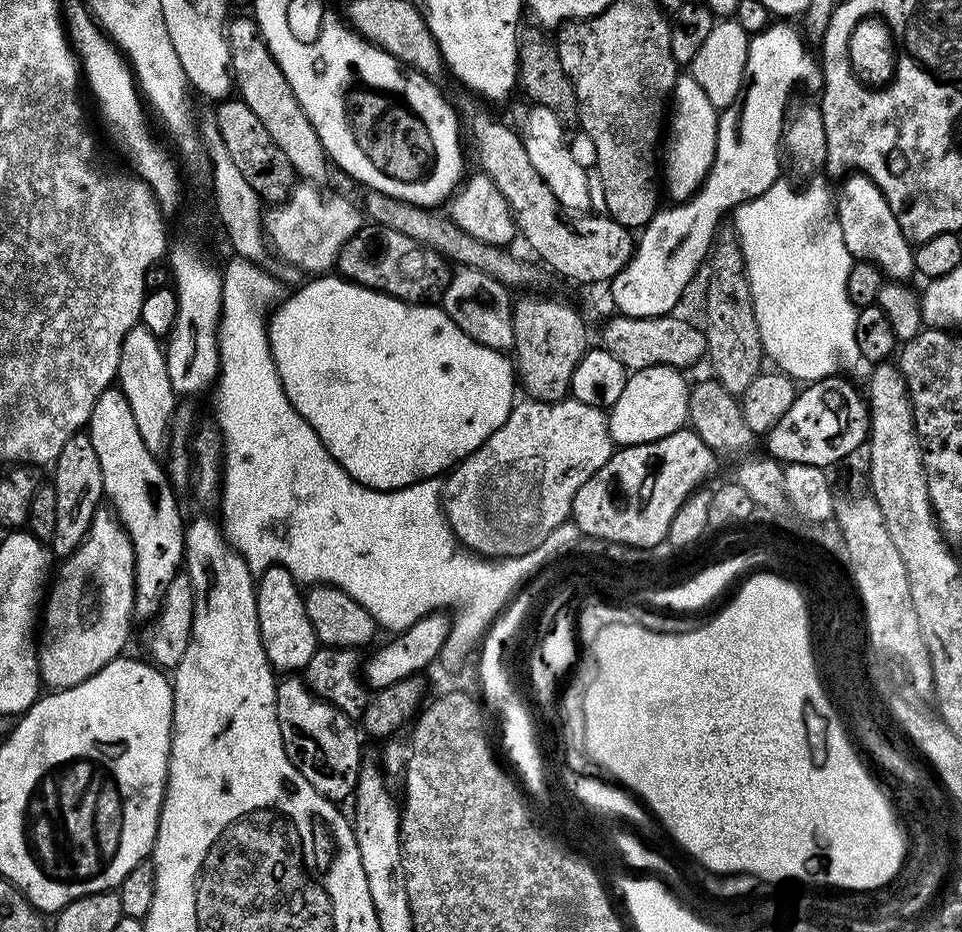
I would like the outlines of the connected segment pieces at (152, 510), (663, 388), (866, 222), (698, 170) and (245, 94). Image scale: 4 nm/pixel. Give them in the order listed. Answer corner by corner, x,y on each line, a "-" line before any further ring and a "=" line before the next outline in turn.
119,387
107,388
98,402
94,402
86,434
102,466
104,495
109,501
112,499
111,507
134,546
135,615
151,618
159,612
160,602
170,582
174,582
186,560
186,516
180,513
180,504
176,501
177,489
165,465
156,461
159,460
157,453
146,450
146,442
142,442
142,434
138,434
138,426
134,422
134,413
130,411
130,402
126,402
=
661,364
632,372
621,397
607,413
613,443
619,447
645,444
685,427
688,422
690,384
683,376
679,369
=
859,174
843,177
841,184
844,185
840,193
836,192
834,196
834,215
840,222
846,250
850,250
856,260
865,260
878,266
888,280
911,281
911,276
916,272
914,248
902,234
898,218
894,218
882,190
878,190
868,176
=
680,74
676,77
676,85
670,101
670,119
666,124
666,147
662,152
662,188
668,191
669,201
683,202
691,198
707,178
710,166
714,162
714,150
718,138
718,109
706,98
702,86
694,82
691,74
=
251,15
235,16
227,21
226,31
228,45
232,50
234,88
239,99
244,100
246,106
254,110
254,114
258,114
270,138
274,138
274,143
280,147
282,154
290,158
290,166
297,177
304,182
323,185
323,180
328,176
330,161
310,118
306,118
306,110
302,110
298,98
294,98
290,82
286,82
286,74
282,74
278,62
268,49
268,43
260,35
259,24

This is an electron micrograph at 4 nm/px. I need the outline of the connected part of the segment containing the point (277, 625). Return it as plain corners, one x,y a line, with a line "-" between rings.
275,564
259,573
256,585
256,613
258,630
266,658
273,669
280,674
296,674
314,658
318,641
310,618
306,618
304,592
301,585
281,564

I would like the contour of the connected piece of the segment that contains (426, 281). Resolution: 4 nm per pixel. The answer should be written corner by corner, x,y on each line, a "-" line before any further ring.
371,222
360,227
348,239
346,246
342,246
334,268
345,280
376,292
385,292
387,296
408,304
439,301
453,274
449,261
437,252
427,252
422,245
414,242
414,238
406,238
406,234
398,234
398,230

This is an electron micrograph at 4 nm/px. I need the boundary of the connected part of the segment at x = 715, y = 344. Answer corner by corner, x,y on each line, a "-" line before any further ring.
724,226
719,229
710,253
712,273
708,276
708,289
704,292
704,337
708,343
707,363
712,363
711,375
718,383
733,394
743,394
754,382
754,378
761,375
760,363
765,363
764,343
760,341
760,327
754,314
752,291
748,281
748,272
744,268
744,255
740,249
739,239
731,227

